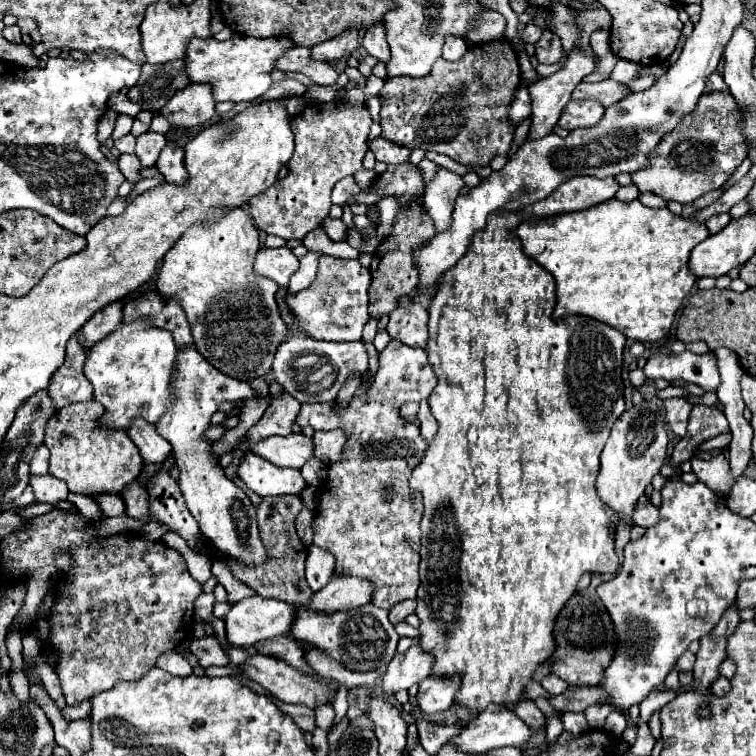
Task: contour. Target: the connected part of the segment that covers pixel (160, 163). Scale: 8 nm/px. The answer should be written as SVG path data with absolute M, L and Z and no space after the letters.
M165 146L155 166L161 174L165 174L165 182L171 182L175 186L185 186L189 182L183 162L183 150L179 150L179 146Z

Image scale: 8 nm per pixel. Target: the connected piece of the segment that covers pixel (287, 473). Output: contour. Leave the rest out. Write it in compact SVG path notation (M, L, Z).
M253 452L245 454L237 468L237 476L245 482L249 490L259 494L261 498L301 494L307 486L297 468L279 468Z

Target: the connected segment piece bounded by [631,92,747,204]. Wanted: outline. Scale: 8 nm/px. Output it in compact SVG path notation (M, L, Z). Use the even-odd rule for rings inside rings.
M705 92L695 110L683 114L679 124L661 138L661 142L651 150L649 164L631 174L633 184L641 192L653 192L665 200L675 200L679 204L691 204L699 196L719 190L733 170L747 158L747 146L743 146L743 138L739 138L739 110L735 110L735 100L727 92Z

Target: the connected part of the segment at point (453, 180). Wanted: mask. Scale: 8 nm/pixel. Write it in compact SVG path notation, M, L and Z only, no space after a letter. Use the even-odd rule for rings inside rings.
M439 168L433 182L427 184L425 196L423 196L423 206L427 208L427 214L431 216L431 220L435 222L437 232L449 230L453 204L463 186L465 186L463 178L445 168Z

